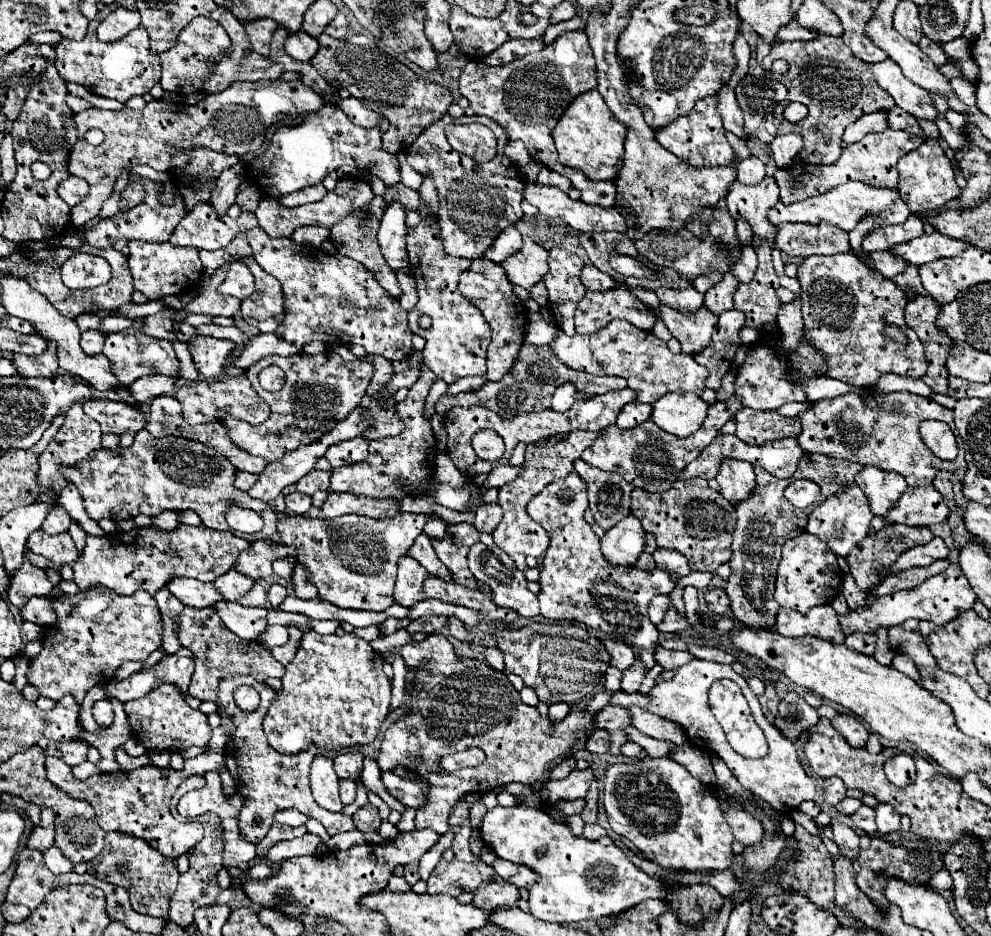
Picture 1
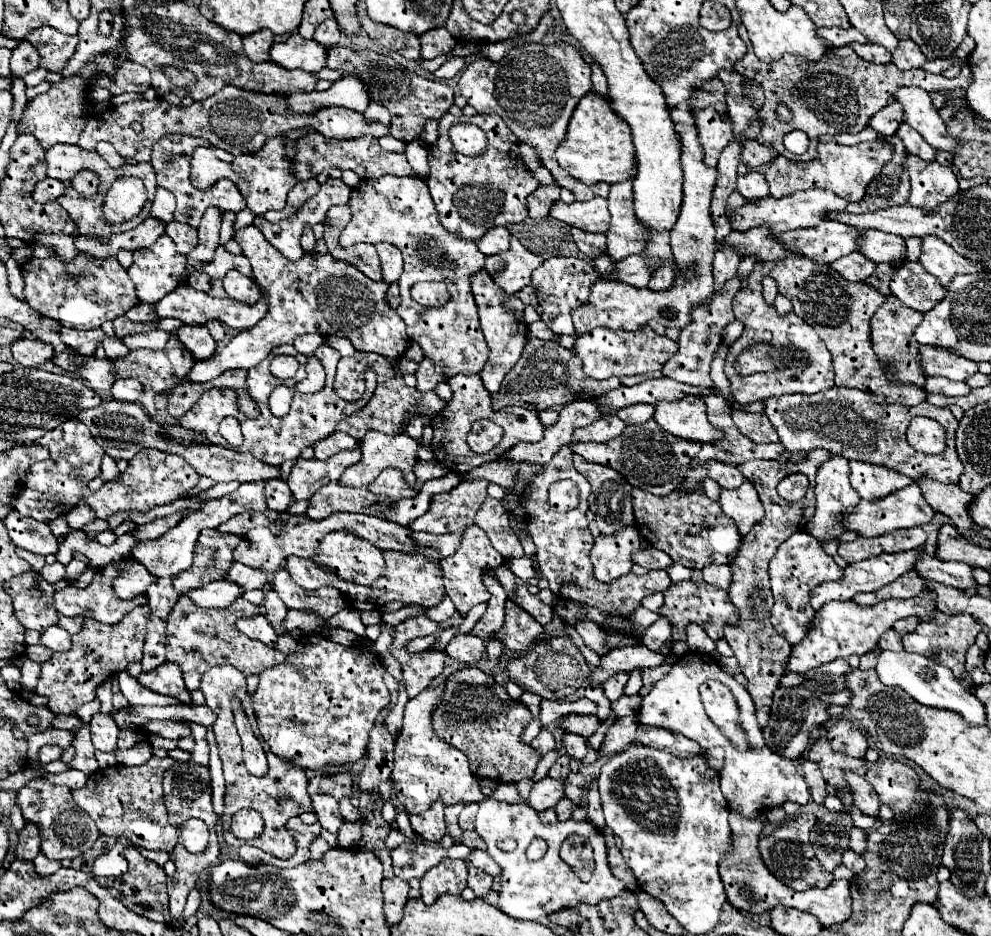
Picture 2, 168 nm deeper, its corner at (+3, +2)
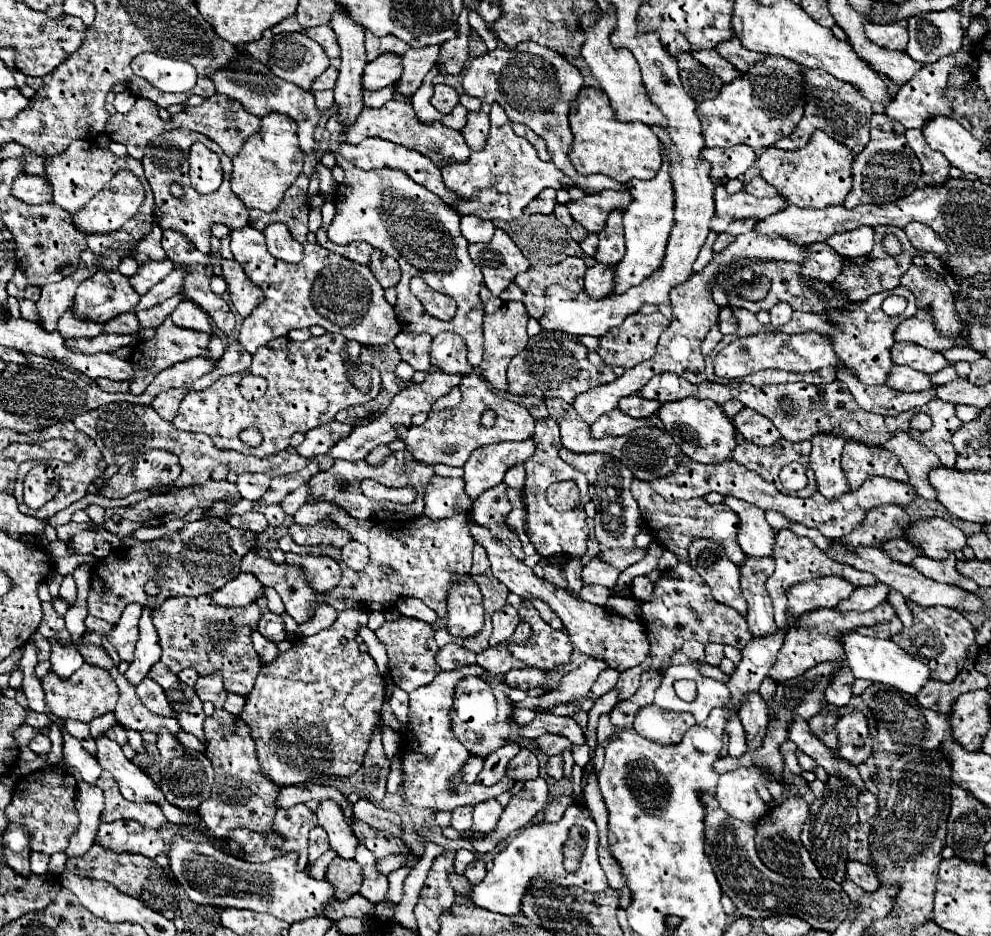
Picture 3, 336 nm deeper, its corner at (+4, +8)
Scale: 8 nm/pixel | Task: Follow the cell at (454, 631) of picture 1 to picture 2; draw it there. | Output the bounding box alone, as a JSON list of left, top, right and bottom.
[445,633,485,665]

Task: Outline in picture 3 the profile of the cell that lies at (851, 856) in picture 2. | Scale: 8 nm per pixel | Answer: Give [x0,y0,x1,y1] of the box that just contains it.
[848,861,880,891]

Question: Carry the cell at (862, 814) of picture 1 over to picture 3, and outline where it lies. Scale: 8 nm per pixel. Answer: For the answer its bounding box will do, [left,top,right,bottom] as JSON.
[858,791,878,821]

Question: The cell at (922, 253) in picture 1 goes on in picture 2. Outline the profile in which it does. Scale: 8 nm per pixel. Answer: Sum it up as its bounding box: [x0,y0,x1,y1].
[857,229,907,263]

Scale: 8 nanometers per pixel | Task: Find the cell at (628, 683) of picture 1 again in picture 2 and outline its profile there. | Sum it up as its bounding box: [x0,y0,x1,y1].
[603,671,629,701]

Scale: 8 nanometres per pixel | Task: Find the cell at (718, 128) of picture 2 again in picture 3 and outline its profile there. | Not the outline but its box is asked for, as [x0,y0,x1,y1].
[696,55,804,151]

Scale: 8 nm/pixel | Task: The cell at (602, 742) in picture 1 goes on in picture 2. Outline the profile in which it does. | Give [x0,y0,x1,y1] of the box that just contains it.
[563,733,589,761]

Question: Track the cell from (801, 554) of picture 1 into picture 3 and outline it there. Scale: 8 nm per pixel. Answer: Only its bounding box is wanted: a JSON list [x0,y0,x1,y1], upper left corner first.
[766,529,878,628]

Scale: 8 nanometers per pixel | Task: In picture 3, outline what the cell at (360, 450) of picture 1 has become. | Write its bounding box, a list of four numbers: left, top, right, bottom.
[296,421,352,457]

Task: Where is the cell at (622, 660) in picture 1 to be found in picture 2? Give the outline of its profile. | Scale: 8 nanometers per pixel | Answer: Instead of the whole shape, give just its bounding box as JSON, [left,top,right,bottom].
[575,619,607,657]

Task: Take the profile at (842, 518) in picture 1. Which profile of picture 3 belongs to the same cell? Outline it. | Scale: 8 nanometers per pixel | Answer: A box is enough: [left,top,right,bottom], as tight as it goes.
[808,433,850,495]

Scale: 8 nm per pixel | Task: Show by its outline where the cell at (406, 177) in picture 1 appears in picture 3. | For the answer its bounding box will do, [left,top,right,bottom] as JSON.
[364,87,394,107]

